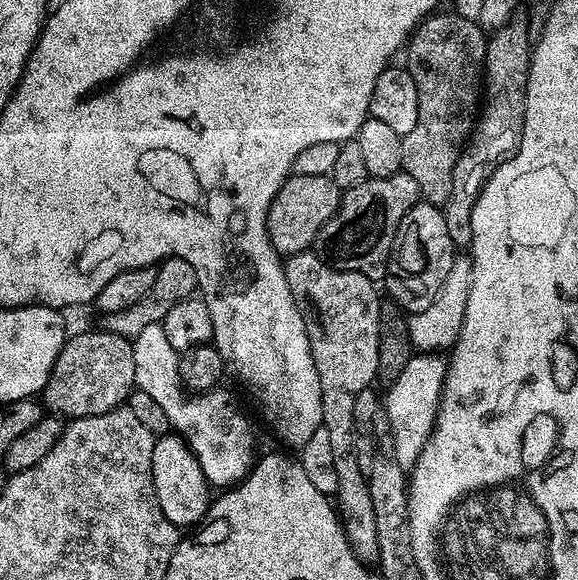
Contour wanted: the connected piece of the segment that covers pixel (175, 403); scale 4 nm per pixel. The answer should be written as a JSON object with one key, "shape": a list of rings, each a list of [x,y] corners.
{"shape":[[[161,323],[146,326],[132,342],[140,391],[142,387],[143,393],[166,414],[167,421],[174,426],[171,428],[186,440],[196,461],[200,461],[200,469],[204,469],[207,483],[214,489],[229,489],[241,483],[256,462],[254,431],[241,405],[223,389],[188,394],[178,372],[180,353],[172,349]]]}

